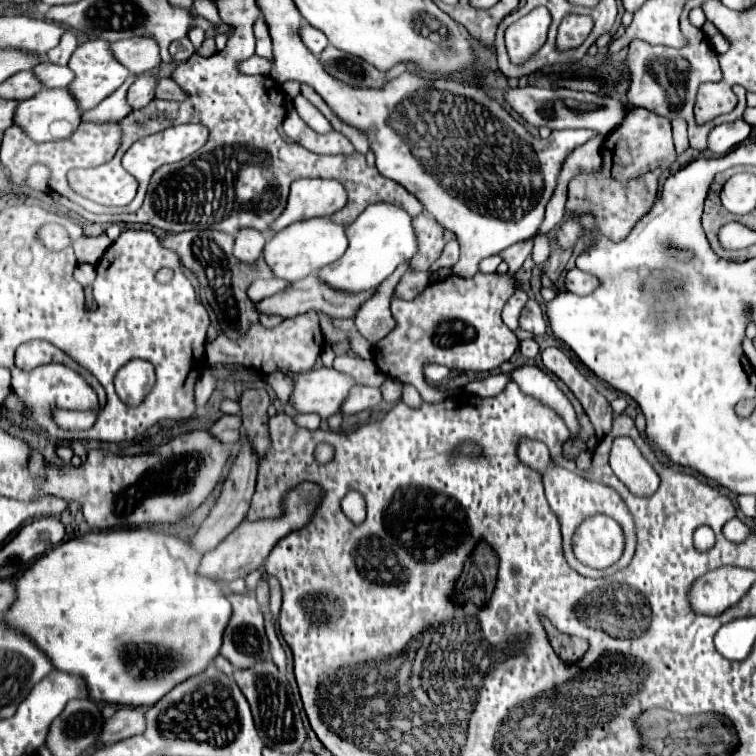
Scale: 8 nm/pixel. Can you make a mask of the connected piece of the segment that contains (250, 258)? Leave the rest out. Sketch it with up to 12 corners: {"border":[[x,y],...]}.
{"border":[[242,229],[236,235],[234,257],[254,265],[266,237]]}

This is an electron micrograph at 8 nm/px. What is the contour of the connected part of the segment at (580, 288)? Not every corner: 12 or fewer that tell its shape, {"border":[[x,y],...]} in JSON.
{"border":[[574,267],[566,287],[576,295],[588,295],[598,287],[598,277]]}

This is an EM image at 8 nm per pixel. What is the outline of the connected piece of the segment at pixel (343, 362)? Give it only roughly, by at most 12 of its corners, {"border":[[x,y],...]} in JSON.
{"border":[[336,357],[334,369],[356,383],[380,387],[386,375],[372,359]]}

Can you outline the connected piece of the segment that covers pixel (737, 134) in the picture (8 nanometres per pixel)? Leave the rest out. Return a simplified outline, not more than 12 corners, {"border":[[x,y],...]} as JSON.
{"border":[[738,119],[708,133],[706,153],[726,155],[748,139],[750,127]]}

